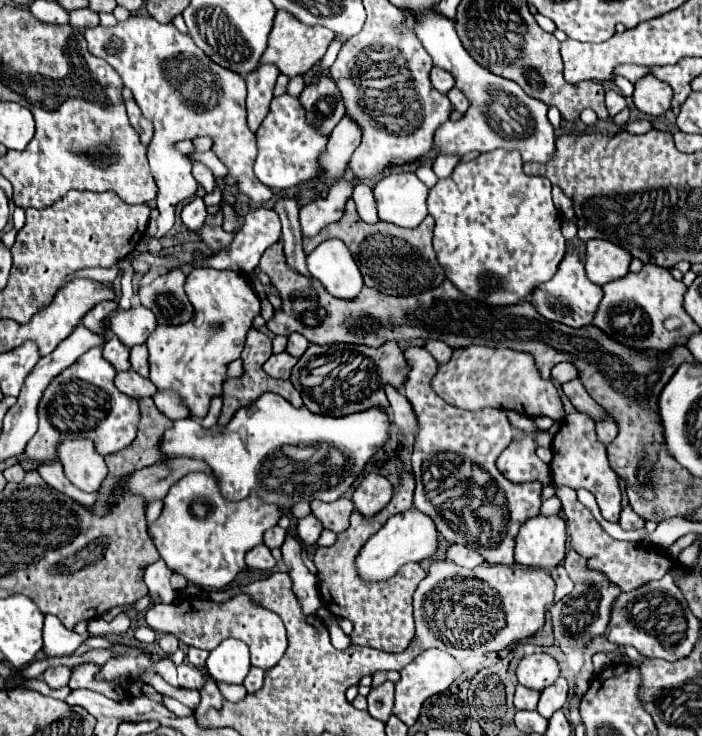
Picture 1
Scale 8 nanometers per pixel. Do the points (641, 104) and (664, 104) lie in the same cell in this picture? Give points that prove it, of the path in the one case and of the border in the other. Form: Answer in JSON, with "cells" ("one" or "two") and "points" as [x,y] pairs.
{"cells":"one","points":[[663,99]]}

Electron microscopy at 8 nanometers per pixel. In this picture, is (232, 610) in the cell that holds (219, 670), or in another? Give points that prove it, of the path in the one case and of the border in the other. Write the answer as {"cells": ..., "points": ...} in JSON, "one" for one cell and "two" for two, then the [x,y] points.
{"cells":"two","points":[[210,651],[217,648],[218,644],[226,638],[241,640],[249,648],[251,666]]}

